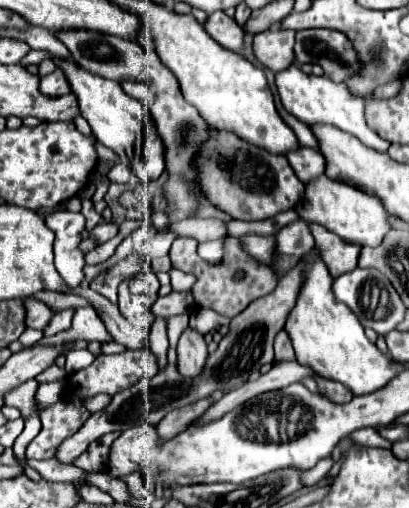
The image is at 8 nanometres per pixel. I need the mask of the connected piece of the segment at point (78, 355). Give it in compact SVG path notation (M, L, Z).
M88 348L86 350L70 350L70 352L66 352L66 372L74 374L76 370L82 370L82 368L90 366L90 362L94 358L96 356Z

